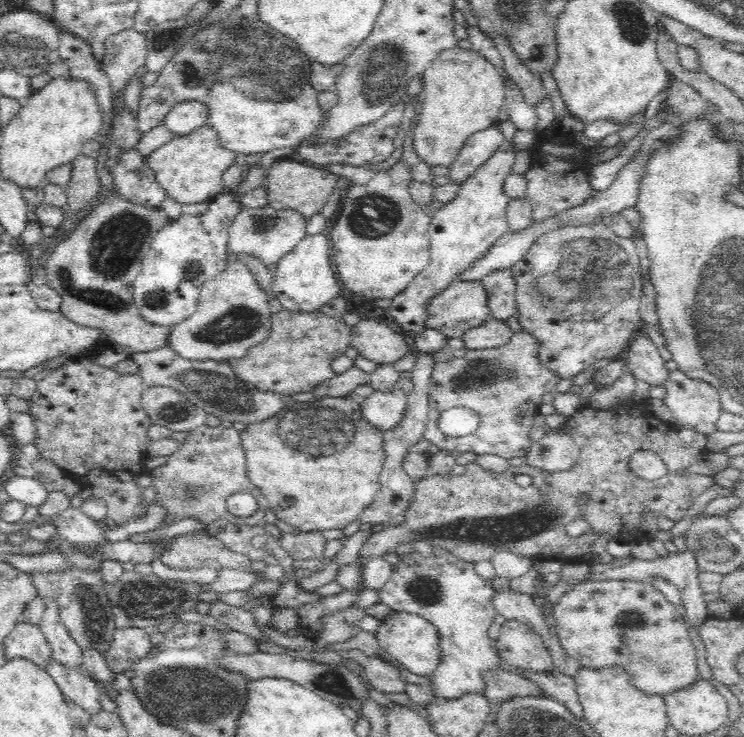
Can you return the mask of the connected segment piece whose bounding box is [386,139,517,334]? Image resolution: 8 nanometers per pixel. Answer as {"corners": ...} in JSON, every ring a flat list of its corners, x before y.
{"corners":[[505,139,500,144,500,148,496,148,496,152,460,185,460,192,458,192,456,198,450,203,446,203,442,208,432,212,427,233,430,239,429,247,431,254,428,266,416,276,404,292,394,296,391,305,386,309,404,332,408,332,408,334,420,334,420,332,424,332,424,328,427,328,426,306,428,306,430,300,438,296,443,290,446,290,448,286,452,286,452,283,458,281,458,276,468,266,472,266,472,262,476,262,480,256,486,256,489,248,494,246,494,242,510,232,505,216,511,199,504,192,503,186,506,177,512,172,516,152,514,143]]}

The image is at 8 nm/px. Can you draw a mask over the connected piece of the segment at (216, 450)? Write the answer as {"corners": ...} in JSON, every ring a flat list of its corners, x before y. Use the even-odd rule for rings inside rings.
{"corners":[[206,424,188,433,189,436,183,442,181,448,169,456,168,462,152,470,152,474,148,473,152,477,152,486,156,490,157,500,155,502,167,508,167,514,164,519,166,521,177,522,191,517,192,519,200,520,205,526,208,526,213,520,224,518,232,524,247,524,250,526,262,526,264,528,264,524,266,523,264,515,270,506,268,506,268,501,264,498,262,491,247,476,246,451,244,451,241,445,242,433,234,428,224,428,223,426,210,428],[236,492,247,492,256,498,259,504,258,510,252,516,234,516,234,514,228,511,226,500,232,494,236,494]]}

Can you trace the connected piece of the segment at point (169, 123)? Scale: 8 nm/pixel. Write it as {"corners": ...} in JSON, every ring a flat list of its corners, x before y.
{"corners":[[196,100,175,104,165,116,164,124,176,136,187,135,196,128,206,125,208,105]]}

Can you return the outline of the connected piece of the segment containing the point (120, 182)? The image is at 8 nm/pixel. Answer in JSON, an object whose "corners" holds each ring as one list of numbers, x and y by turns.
{"corners":[[135,148,125,150,113,166,114,185,122,198,142,208,160,208,167,192,148,167,146,157]]}

